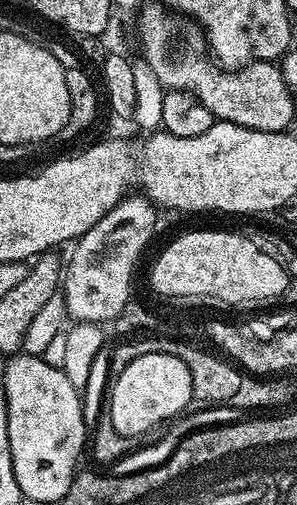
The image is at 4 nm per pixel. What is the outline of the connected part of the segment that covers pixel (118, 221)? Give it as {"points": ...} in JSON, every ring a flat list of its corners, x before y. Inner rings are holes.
{"points":[[132,193,124,198,98,225,75,240,71,248,72,260,67,260,62,275,62,294,68,300,68,313,73,320,91,321,101,325,115,321,133,298,132,274,140,254,148,247,156,231,157,204,143,193]]}

